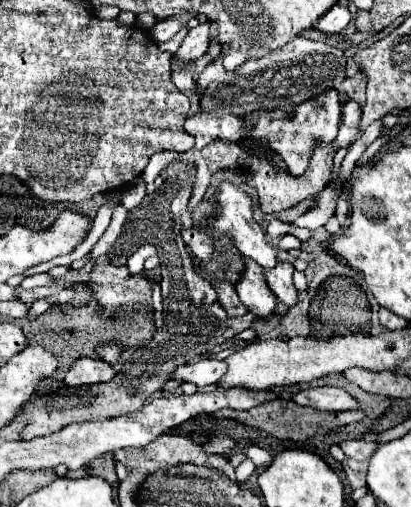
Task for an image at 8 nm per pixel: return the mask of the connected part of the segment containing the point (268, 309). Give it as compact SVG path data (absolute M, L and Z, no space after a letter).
M242 256L242 260L244 260L244 270L242 270L238 282L234 284L234 288L240 296L240 302L248 310L252 310L256 316L270 318L274 312L274 306L276 306L276 296L268 288L266 280L262 276L262 268L246 256Z

